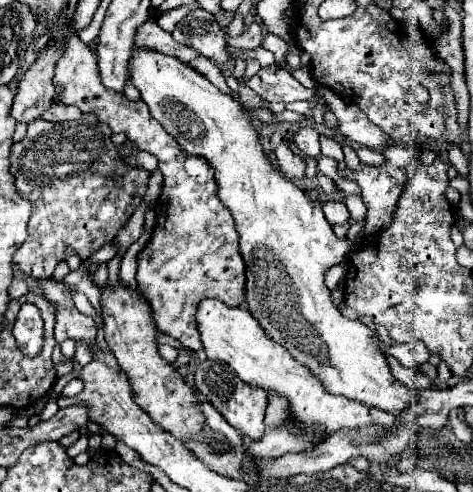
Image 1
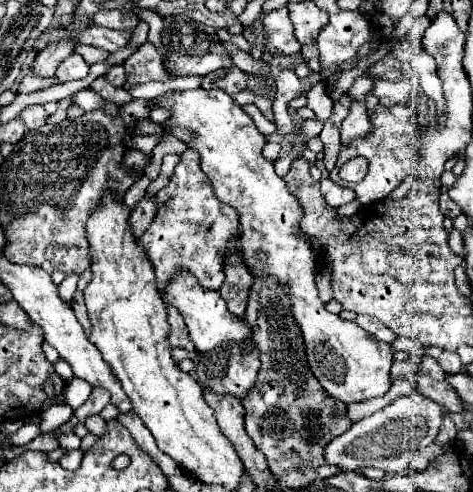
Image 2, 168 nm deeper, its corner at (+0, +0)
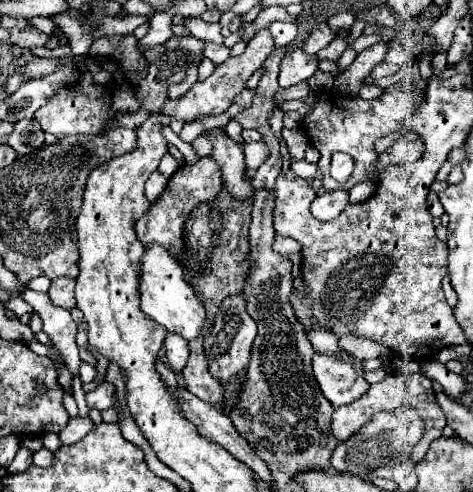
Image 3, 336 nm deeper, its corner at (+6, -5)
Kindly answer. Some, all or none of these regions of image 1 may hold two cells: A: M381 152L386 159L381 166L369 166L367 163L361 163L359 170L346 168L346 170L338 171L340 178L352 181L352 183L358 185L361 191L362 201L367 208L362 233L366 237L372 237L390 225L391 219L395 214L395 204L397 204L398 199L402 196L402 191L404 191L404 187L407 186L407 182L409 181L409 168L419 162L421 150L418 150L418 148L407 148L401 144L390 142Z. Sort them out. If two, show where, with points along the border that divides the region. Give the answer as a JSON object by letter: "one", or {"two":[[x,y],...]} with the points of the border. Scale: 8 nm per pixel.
{"A":"one"}

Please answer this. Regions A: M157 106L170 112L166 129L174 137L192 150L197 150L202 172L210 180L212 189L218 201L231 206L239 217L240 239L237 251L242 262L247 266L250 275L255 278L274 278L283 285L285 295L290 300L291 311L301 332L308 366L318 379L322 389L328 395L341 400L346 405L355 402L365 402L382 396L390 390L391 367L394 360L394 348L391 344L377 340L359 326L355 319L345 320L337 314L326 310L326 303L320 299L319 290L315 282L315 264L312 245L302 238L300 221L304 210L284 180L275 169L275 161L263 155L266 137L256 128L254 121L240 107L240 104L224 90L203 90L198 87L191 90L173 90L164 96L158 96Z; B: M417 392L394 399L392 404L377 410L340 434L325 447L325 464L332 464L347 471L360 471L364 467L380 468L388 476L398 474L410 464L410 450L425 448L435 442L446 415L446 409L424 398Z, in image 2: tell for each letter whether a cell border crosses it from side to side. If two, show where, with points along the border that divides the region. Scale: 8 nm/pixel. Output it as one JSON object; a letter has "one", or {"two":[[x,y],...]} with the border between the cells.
{"A":"one","B":"one"}

